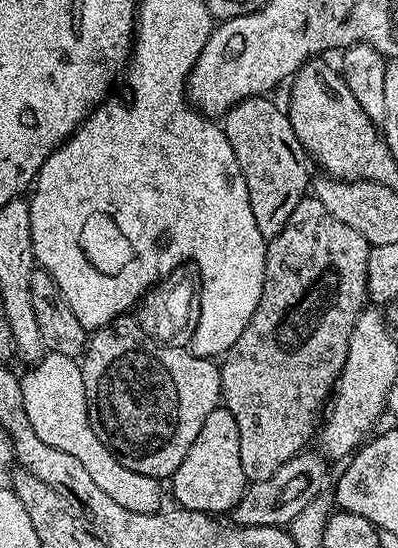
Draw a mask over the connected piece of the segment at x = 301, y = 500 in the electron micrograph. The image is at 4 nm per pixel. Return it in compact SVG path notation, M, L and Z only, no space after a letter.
M304 450L298 452L289 462L277 466L275 473L265 482L254 482L247 493L237 502L233 513L234 523L238 526L280 526L290 525L291 521L305 510L305 506L314 496L324 491L323 475L329 467L328 461L318 451Z

